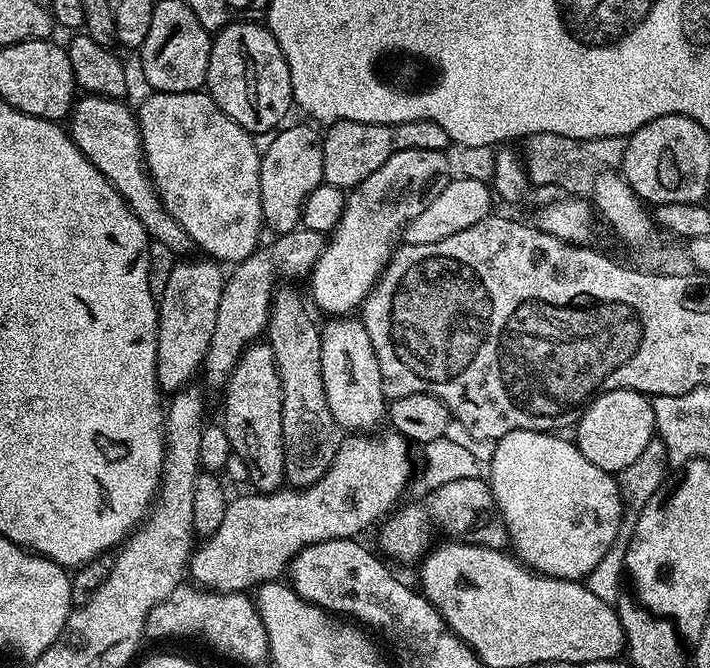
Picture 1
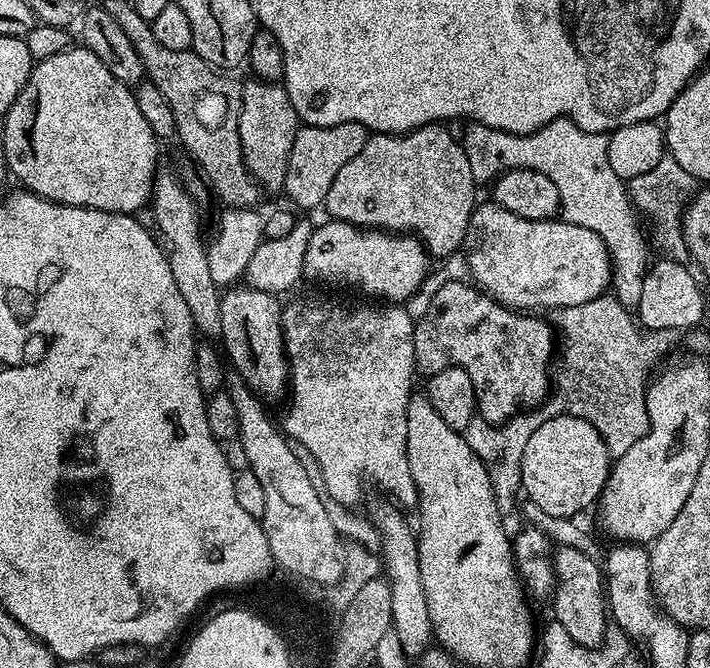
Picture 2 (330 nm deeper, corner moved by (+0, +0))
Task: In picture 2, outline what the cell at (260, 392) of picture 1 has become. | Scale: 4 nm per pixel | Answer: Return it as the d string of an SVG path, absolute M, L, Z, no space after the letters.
M232 286L221 295L222 352L249 387L265 401L276 400L289 391L288 356L284 353L282 304L270 292L247 286Z

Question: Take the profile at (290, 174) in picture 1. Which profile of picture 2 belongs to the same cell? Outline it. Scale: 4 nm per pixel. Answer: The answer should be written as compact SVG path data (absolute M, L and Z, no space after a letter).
M342 122L338 126L314 126L309 124L296 130L294 150L290 150L290 162L286 166L286 182L283 195L293 200L297 209L317 208L323 205L330 185L334 183L334 174L366 146L369 131L358 122Z

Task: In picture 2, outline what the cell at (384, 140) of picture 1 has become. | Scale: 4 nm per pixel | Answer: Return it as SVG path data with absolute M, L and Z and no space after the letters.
M428 124L403 134L372 134L366 146L334 174L334 183L322 208L333 221L355 224L363 229L379 229L393 234L415 234L423 241L429 257L447 258L461 251L472 210L478 203L476 179L470 174L463 143L440 124Z

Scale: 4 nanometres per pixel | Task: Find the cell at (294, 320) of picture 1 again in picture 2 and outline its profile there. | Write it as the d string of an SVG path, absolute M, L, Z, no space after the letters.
M259 78L243 81L240 90L240 117L238 134L242 142L242 158L252 179L265 193L283 193L286 182L286 166L290 162L290 150L294 150L294 138L302 121L296 115L283 83Z

